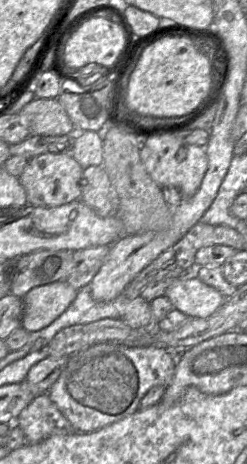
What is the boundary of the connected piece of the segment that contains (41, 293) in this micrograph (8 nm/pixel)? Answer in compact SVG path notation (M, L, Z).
M66 280L32 288L23 297L21 327L28 332L47 327L69 307L77 293Z

